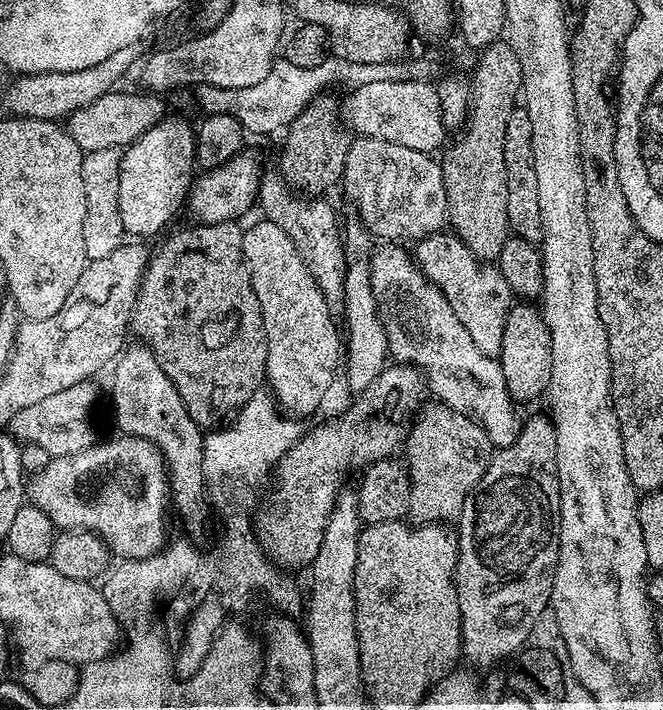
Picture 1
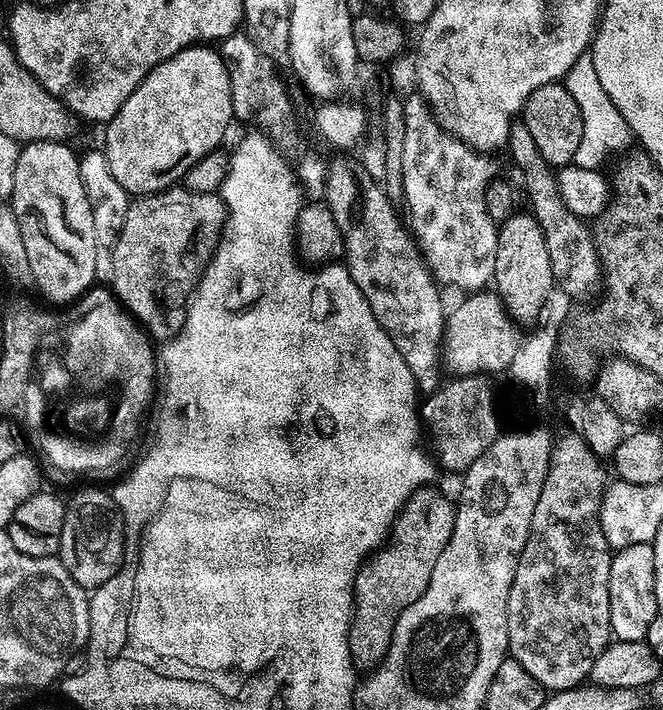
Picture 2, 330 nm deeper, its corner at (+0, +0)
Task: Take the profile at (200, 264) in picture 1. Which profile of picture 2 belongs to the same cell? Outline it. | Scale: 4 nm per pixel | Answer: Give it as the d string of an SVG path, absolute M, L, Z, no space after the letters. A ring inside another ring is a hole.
M183 186L138 196L129 203L122 234L110 249L110 288L153 341L167 342L183 326L188 301L216 250L225 215L224 201L217 193L191 192Z

